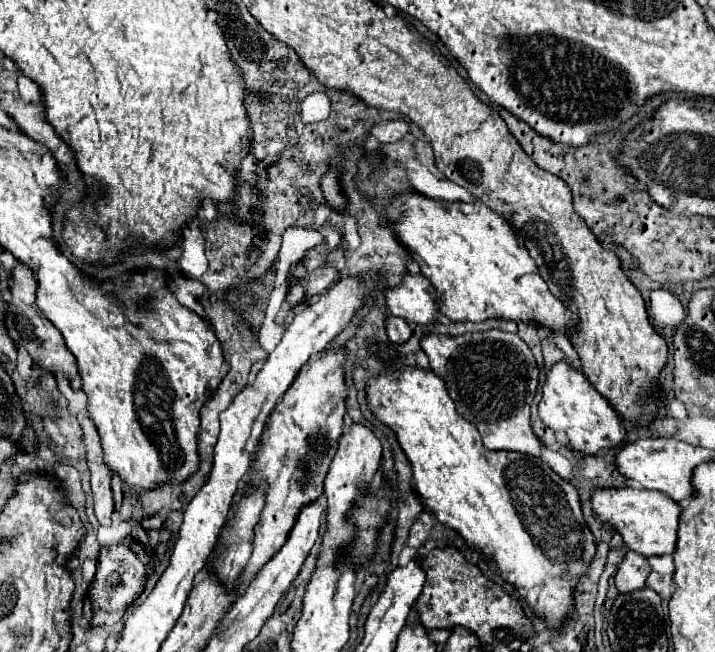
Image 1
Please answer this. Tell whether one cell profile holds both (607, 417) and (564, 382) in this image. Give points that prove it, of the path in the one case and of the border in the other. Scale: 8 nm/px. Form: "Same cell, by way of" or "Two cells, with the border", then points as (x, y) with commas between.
Same cell, by way of (596, 397), (576, 396)

